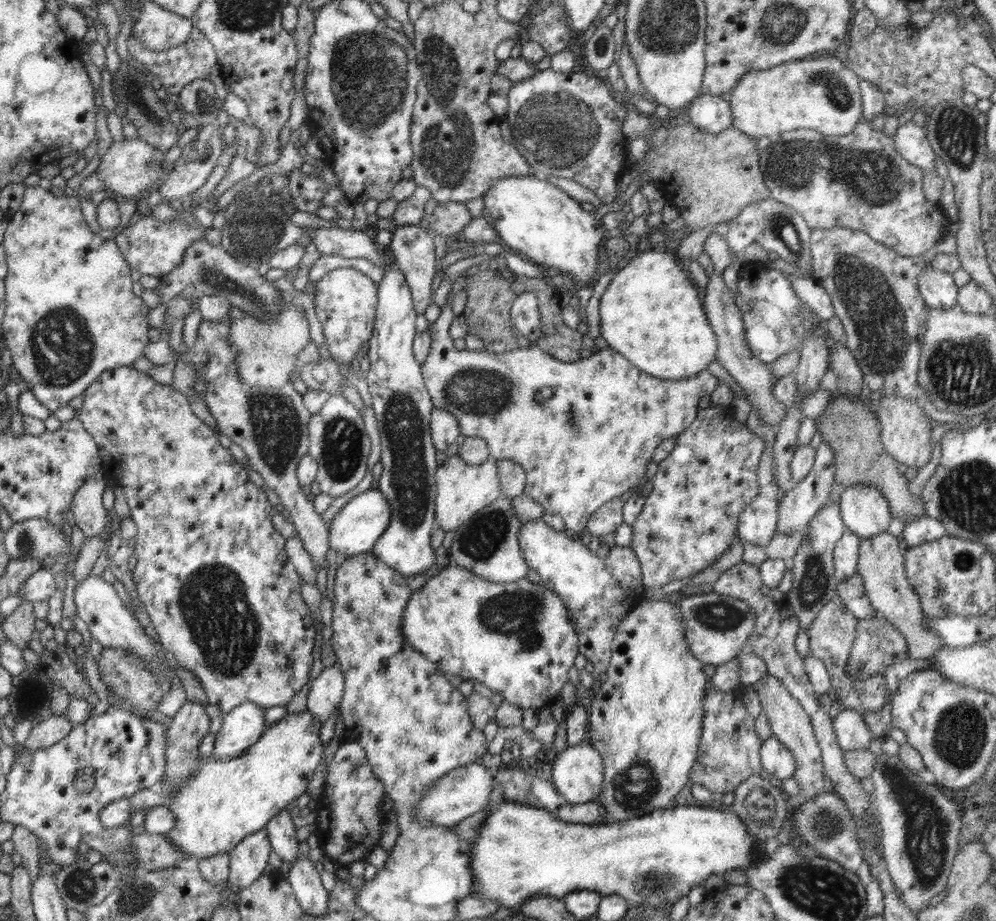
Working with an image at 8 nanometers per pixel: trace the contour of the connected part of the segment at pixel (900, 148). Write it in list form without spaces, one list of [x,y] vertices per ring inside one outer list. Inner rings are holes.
[[[913,118],[898,126],[894,136],[894,147],[898,155],[924,172],[935,170],[935,153],[927,140],[926,129],[913,123]]]

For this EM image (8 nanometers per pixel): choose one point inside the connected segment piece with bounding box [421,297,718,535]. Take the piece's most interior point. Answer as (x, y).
(584, 431)

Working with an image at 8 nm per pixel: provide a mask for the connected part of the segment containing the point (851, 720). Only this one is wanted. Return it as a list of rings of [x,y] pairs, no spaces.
[[[843,708],[833,720],[833,727],[840,748],[844,751],[868,749],[873,735],[863,715],[852,708]]]

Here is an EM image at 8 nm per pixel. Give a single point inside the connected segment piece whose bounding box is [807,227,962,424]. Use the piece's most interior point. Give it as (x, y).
(874, 291)

